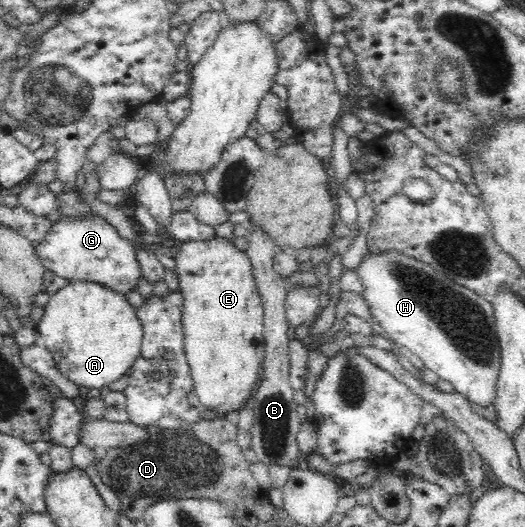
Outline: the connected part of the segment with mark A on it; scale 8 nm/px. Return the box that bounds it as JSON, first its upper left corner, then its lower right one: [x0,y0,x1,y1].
[35,280,143,390]

